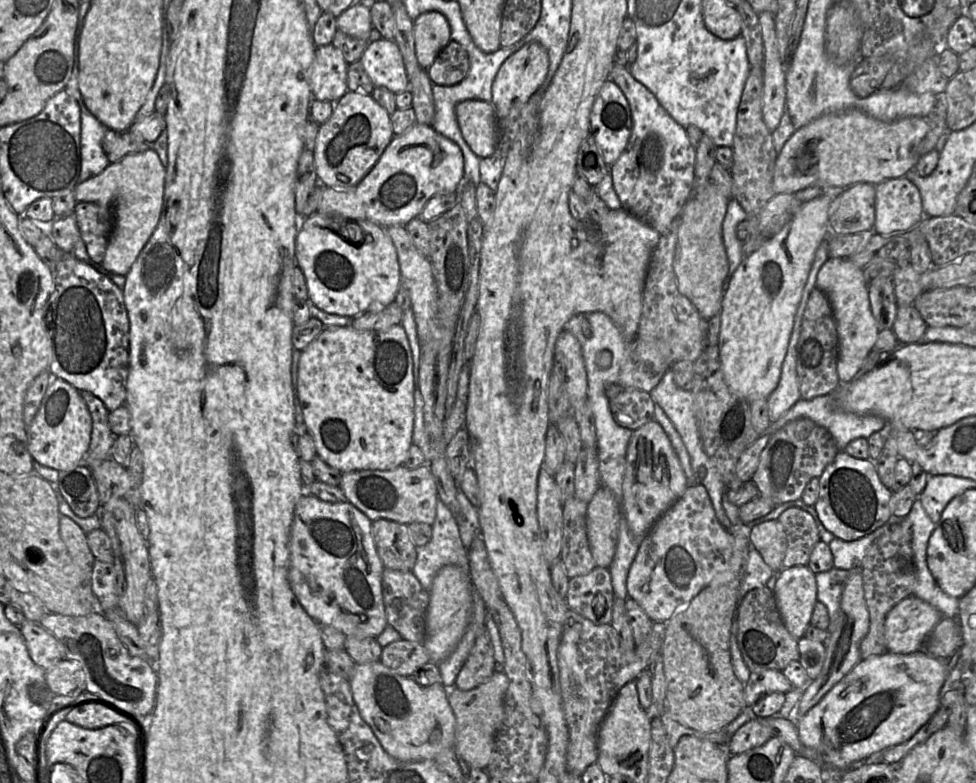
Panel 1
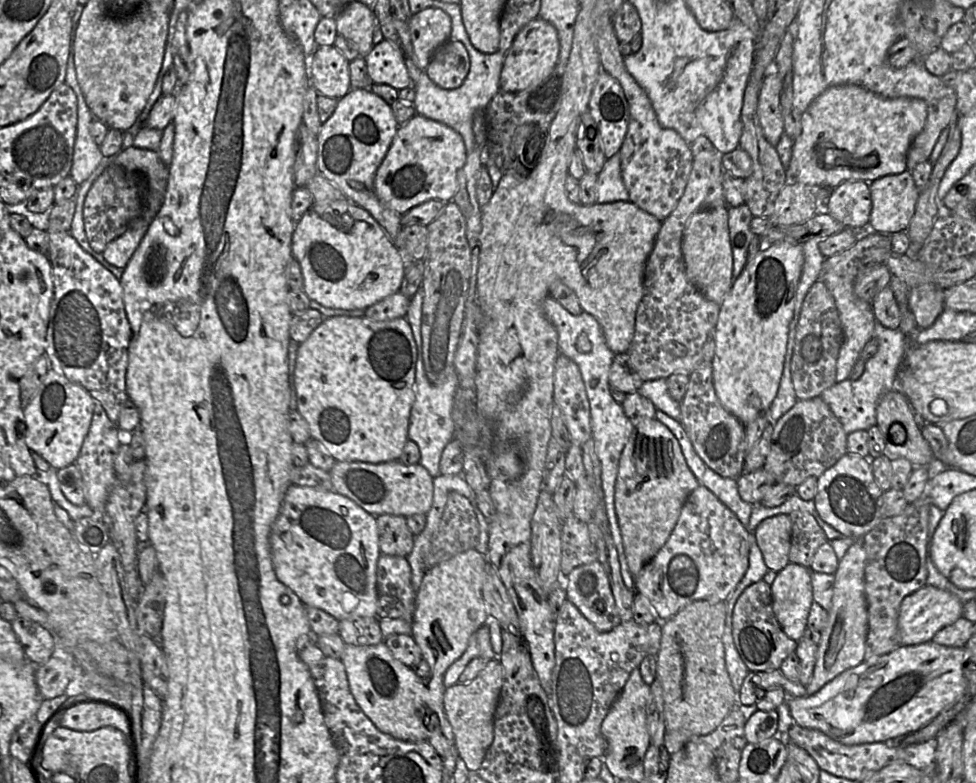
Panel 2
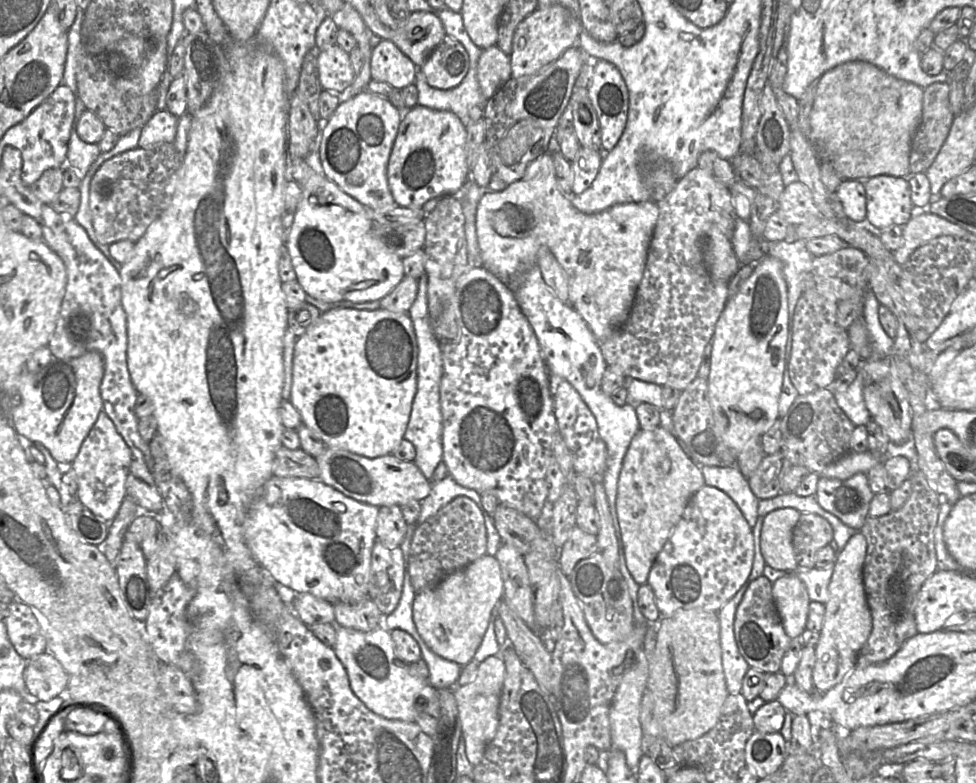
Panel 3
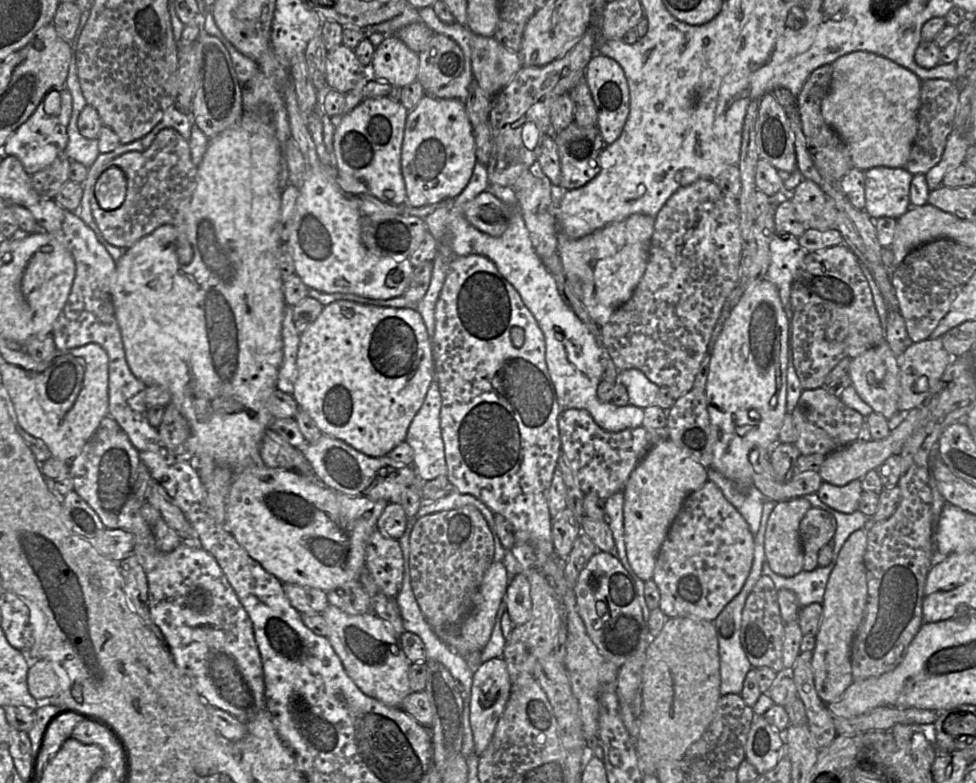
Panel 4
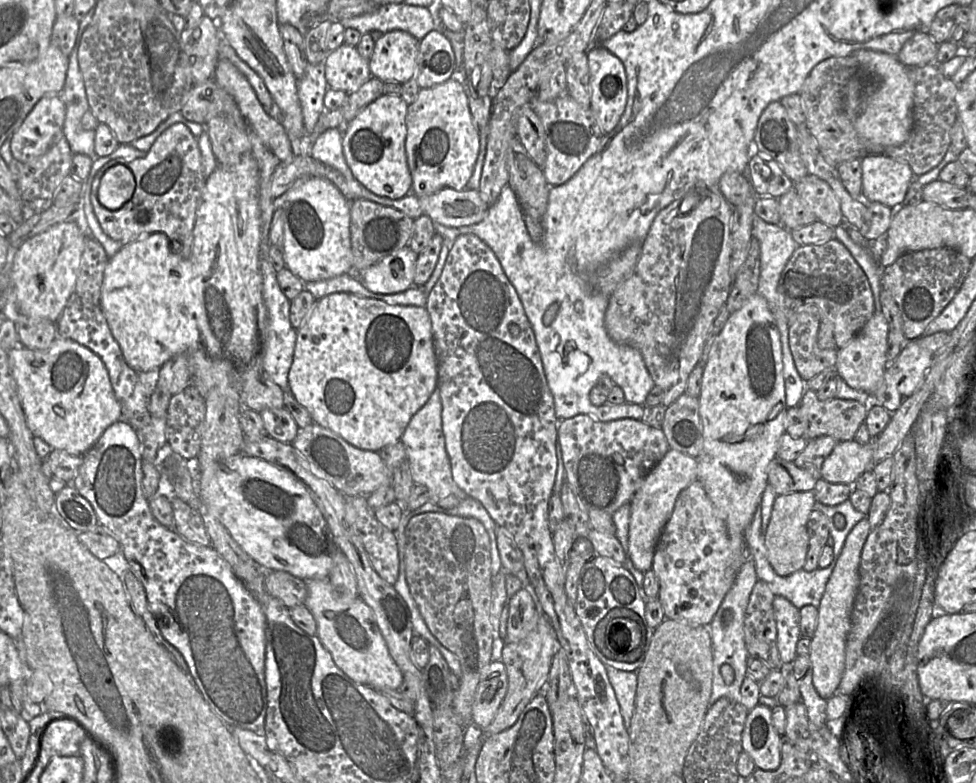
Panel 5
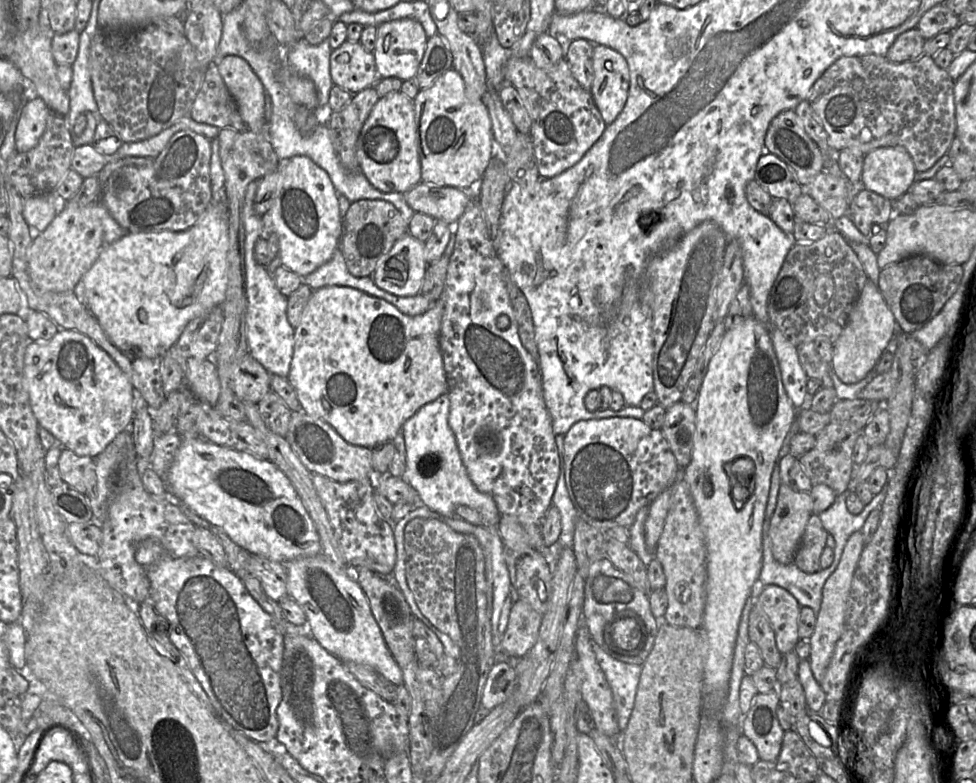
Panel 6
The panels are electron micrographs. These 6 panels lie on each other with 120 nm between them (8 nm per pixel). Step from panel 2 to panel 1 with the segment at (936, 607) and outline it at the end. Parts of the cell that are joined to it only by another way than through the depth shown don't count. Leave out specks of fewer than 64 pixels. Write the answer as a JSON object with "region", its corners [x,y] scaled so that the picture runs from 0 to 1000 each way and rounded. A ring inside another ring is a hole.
{"region":[[[936,760],[927,764],[907,791],[909,833],[932,835],[945,830],[955,803],[965,789],[965,784],[947,766]]]}

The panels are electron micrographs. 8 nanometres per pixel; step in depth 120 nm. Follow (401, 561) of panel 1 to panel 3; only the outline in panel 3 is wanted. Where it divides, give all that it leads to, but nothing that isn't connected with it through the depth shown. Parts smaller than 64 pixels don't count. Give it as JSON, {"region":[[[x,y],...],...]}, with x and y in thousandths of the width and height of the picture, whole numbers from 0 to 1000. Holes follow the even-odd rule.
{"region":[[[393,646],[386,660],[386,688],[398,700],[410,699],[416,679],[416,668],[411,646]]]}

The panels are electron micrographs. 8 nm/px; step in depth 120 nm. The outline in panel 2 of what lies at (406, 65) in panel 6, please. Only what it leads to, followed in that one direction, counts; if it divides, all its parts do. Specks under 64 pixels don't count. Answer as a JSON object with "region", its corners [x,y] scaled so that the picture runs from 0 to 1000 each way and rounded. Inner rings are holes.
{"region":[[[399,51],[384,56],[374,79],[381,107],[397,107],[407,115],[423,111],[409,64]]]}

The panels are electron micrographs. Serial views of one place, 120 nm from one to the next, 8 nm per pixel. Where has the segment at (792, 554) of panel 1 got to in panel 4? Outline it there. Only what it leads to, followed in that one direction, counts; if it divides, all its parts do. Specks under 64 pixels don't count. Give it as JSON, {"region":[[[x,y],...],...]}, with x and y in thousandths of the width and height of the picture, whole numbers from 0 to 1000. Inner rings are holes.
{"region":[[[834,648],[827,653],[819,670],[824,729],[833,729],[838,724],[839,704],[850,693],[857,676],[857,663],[849,654]]]}

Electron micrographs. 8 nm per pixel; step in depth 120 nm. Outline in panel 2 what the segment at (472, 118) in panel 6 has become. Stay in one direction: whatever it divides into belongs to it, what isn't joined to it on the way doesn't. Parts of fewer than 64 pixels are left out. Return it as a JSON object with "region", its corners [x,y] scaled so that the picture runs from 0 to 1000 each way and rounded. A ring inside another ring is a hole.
{"region":[[[425,146],[410,160],[383,230],[387,253],[413,275],[439,255],[463,257],[469,243],[469,220],[477,207],[473,174],[462,162]]]}

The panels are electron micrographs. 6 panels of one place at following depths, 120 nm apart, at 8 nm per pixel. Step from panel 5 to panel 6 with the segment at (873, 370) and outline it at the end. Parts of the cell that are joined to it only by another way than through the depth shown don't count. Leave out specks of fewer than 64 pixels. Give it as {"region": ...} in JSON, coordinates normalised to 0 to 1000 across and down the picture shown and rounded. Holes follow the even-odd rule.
{"region":[[[889,355],[865,420],[853,439],[852,473],[864,489],[879,489],[895,470],[912,433],[917,427],[917,405],[900,365]]]}

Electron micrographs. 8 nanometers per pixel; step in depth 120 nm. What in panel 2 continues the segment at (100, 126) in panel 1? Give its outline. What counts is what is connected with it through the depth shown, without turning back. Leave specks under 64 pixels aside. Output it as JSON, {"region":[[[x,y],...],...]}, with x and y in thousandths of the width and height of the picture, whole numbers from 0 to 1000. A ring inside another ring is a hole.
{"region":[[[80,5],[74,20],[72,65],[67,97],[68,109],[77,117],[79,124],[80,155],[72,223],[80,236],[94,222],[106,203],[101,185],[92,171],[92,158],[96,151],[80,107],[76,83],[76,54],[85,11],[86,8]]]}

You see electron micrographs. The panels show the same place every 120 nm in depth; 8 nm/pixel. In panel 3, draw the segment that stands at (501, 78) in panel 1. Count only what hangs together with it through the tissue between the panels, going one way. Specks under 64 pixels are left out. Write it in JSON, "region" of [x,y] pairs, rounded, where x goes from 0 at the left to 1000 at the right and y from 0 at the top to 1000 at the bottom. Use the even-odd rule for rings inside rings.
{"region":[[[566,5],[550,10],[532,29],[527,41],[523,69],[525,100],[545,96],[568,79],[581,63],[591,59],[596,38],[594,24],[576,6]]]}

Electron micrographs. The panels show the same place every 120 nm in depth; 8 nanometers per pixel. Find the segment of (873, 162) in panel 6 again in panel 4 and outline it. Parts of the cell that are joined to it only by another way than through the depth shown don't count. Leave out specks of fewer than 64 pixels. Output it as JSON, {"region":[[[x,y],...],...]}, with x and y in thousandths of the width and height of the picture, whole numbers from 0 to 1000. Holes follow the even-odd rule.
{"region":[[[895,213],[886,218],[886,269],[893,280],[920,280],[932,262],[935,223],[927,215]]]}

